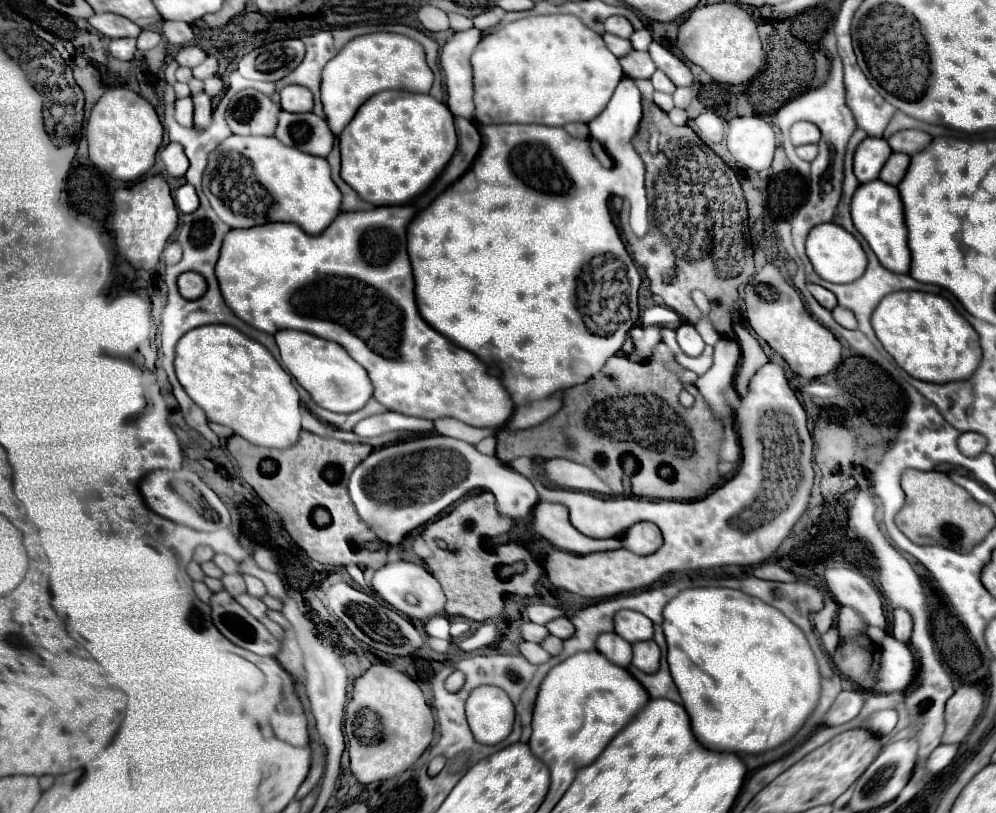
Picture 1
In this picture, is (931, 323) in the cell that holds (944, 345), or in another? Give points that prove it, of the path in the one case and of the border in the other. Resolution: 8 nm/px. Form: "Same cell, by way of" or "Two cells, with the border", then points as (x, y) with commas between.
Same cell, by way of (936, 336)

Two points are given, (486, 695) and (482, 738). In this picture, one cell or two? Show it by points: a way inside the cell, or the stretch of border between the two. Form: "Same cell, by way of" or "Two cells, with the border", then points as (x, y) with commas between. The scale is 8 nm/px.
Same cell, by way of (490, 736)

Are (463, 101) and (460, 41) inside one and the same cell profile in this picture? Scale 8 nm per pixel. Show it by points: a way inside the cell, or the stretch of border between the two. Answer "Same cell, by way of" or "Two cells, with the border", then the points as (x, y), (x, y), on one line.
Same cell, by way of (457, 71)

